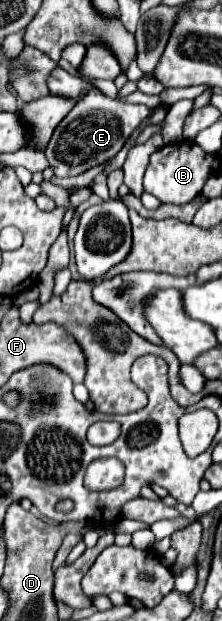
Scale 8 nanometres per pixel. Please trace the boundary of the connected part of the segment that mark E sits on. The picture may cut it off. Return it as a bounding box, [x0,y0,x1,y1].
[45,88,149,178]

